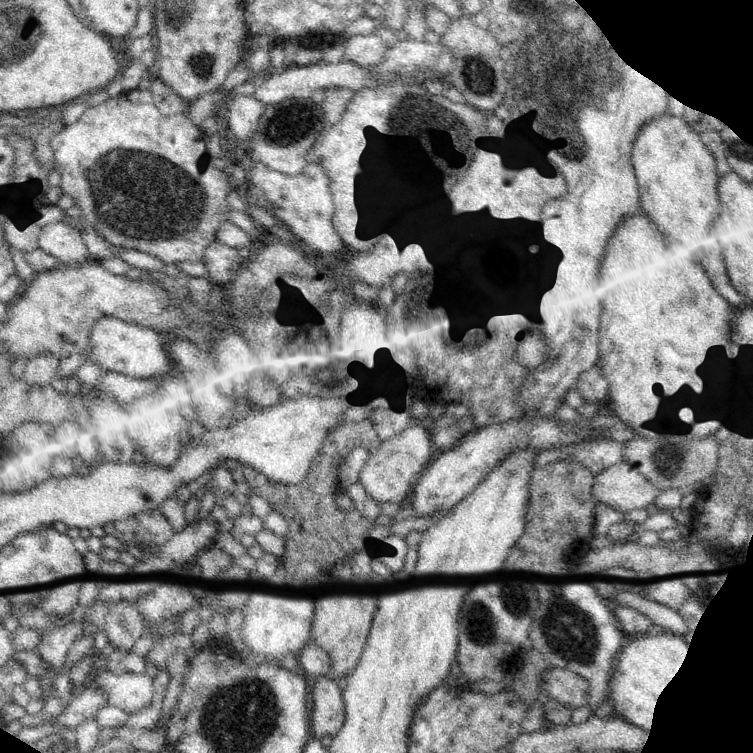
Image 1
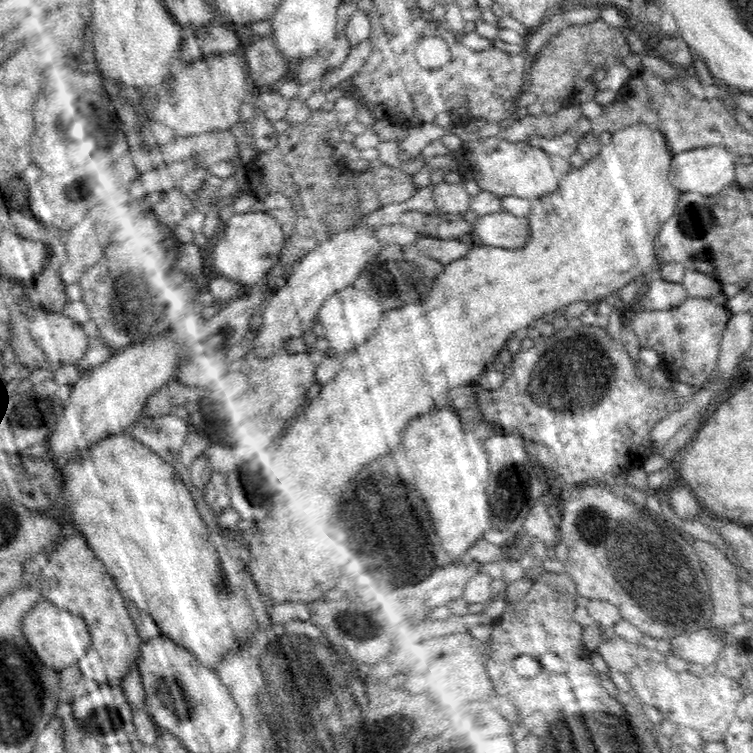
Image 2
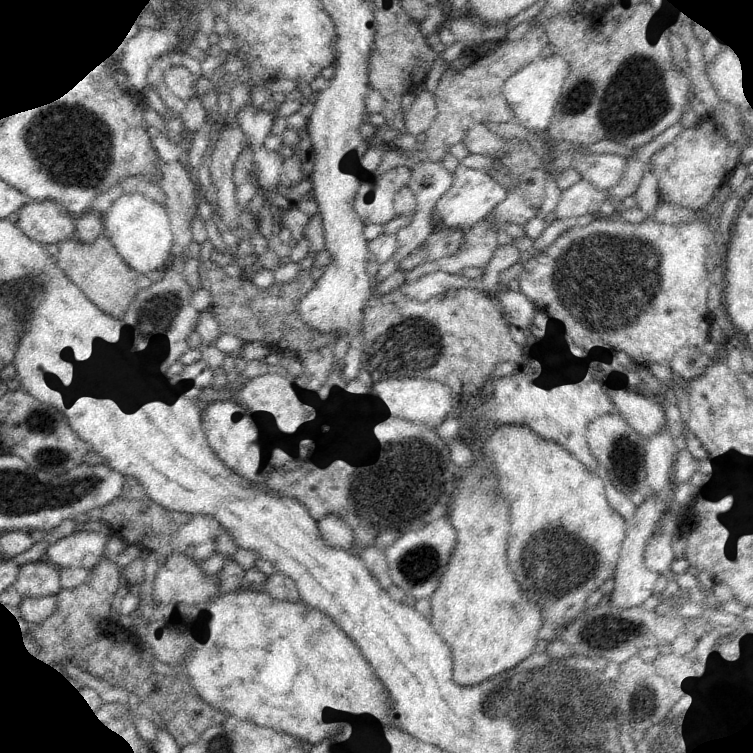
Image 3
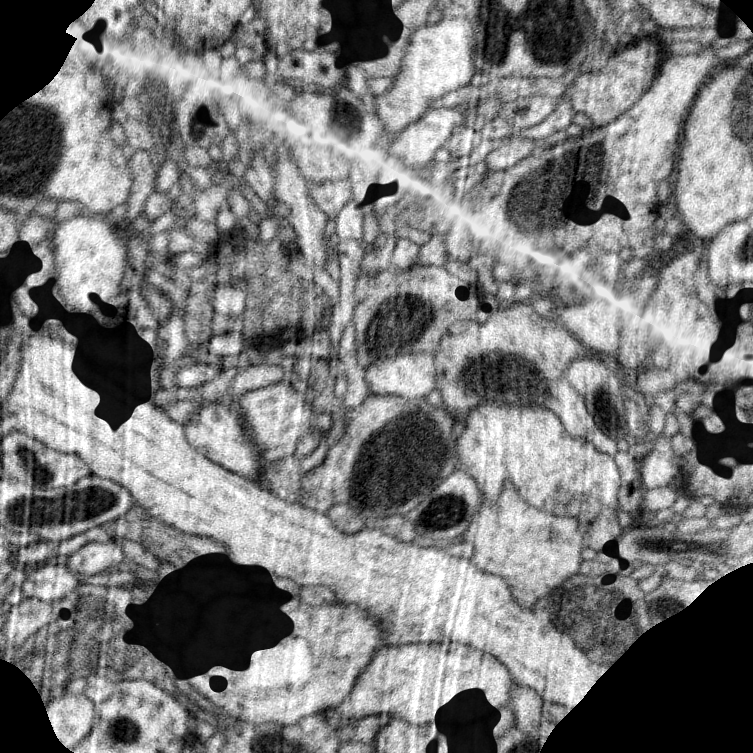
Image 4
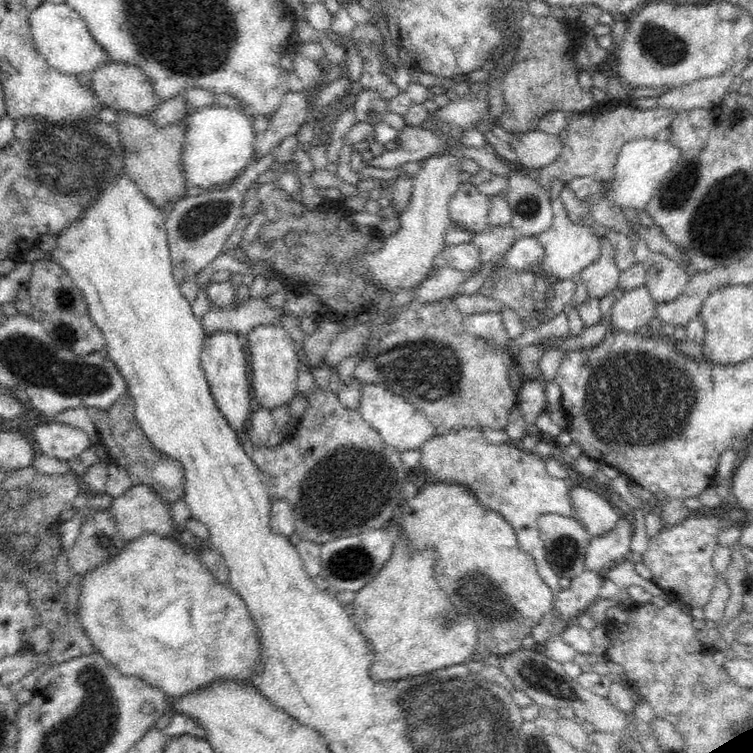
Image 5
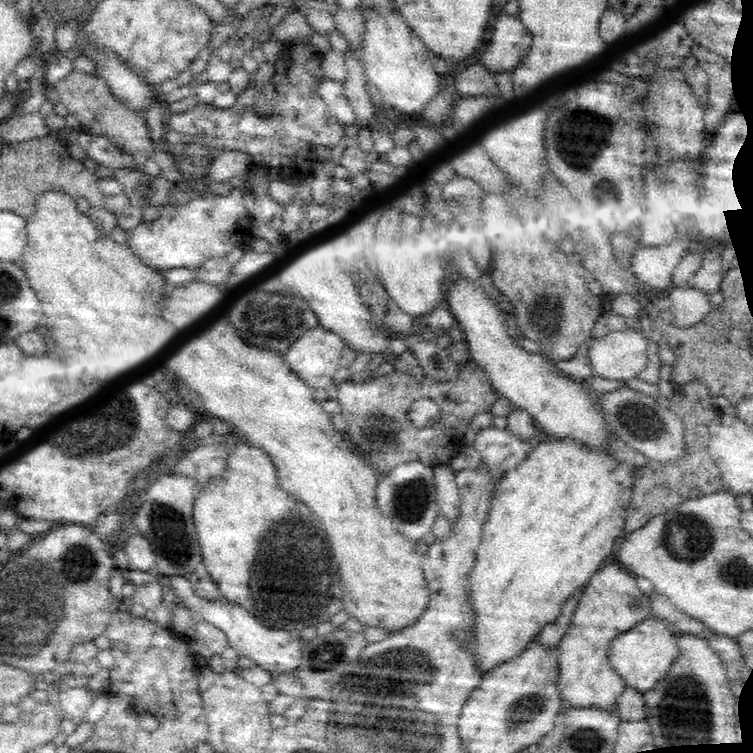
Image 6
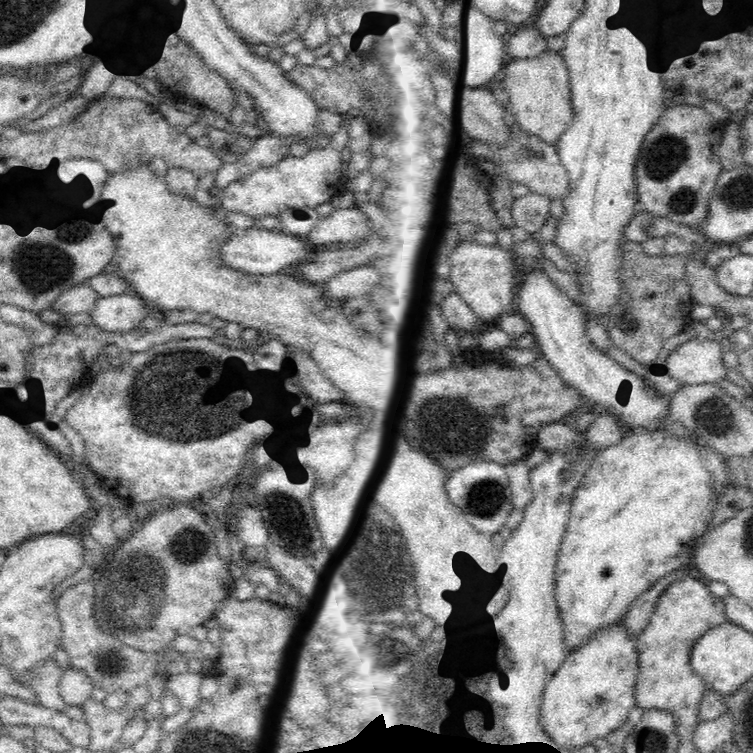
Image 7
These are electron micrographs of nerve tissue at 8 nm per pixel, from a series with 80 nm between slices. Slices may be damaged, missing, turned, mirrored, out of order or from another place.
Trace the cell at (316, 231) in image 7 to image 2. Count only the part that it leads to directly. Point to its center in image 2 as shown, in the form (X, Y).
(451, 198)

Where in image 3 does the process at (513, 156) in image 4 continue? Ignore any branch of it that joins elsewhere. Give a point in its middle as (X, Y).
(584, 198)

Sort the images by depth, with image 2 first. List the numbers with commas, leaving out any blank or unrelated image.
2, 6, 7, 1, 3, 5, 4

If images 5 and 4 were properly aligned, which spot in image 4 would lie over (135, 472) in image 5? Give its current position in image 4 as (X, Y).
(173, 557)

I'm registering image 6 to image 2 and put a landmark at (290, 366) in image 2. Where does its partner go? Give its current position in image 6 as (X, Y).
(370, 396)

